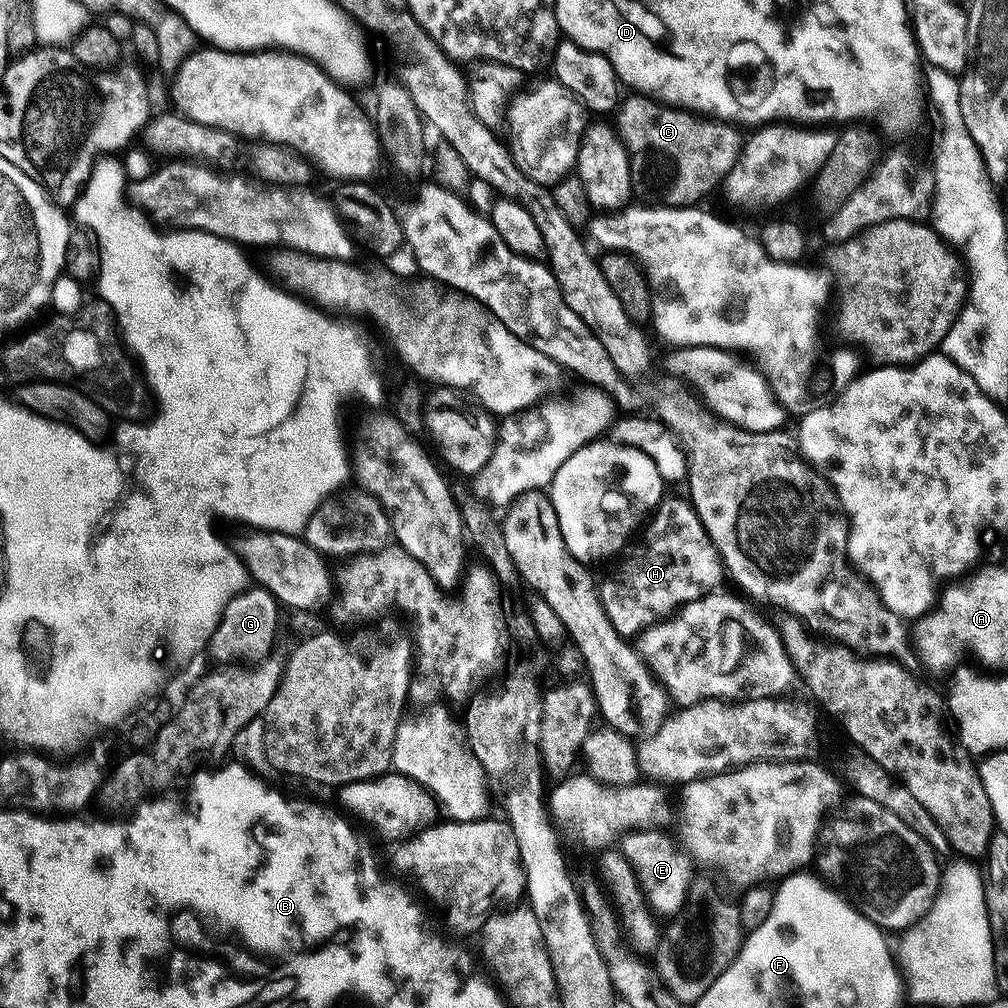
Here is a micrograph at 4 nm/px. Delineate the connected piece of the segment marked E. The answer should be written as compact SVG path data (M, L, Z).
M649 829L634 831L623 836L620 842L620 851L630 861L636 870L639 886L644 894L644 900L655 915L670 918L684 907L688 888L694 879L693 861L684 850L666 835L665 831Z

